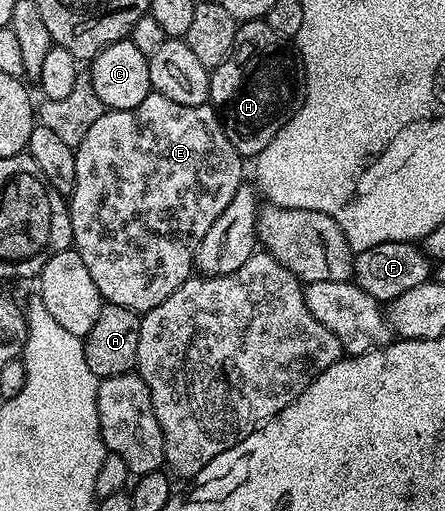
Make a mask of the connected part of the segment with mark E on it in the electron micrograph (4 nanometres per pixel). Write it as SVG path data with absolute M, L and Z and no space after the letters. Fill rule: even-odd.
M149 93L146 101L142 101L142 105L134 105L134 109L105 110L104 115L98 117L98 121L94 121L94 125L87 131L86 137L82 137L82 141L74 150L76 153L74 181L76 183L67 200L68 216L72 222L72 242L78 257L82 257L83 263L86 264L94 285L98 285L101 300L104 303L122 305L122 309L130 309L137 313L143 313L162 305L162 301L166 301L166 297L170 297L170 293L174 293L174 289L178 289L186 280L193 278L196 250L202 237L206 237L210 225L214 225L214 221L218 221L222 209L226 209L226 205L230 205L234 193L242 186L243 179L240 178L244 175L245 160L234 149L234 145L230 145L216 108L208 103L178 105L178 101L170 101L170 97Z

